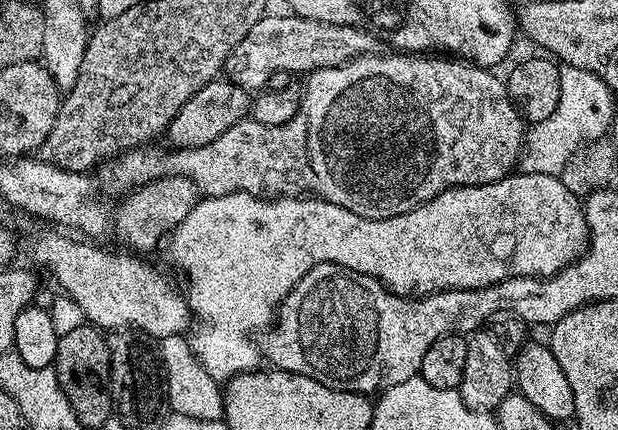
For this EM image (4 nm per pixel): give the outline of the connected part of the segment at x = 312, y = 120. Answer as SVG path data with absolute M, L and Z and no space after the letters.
M390 54L394 56L358 56L357 59L347 64L341 64L335 68L321 68L309 73L305 77L306 92L301 93L298 101L298 112L288 122L280 126L264 126L253 122L243 122L224 130L220 138L208 142L204 146L195 148L171 147L170 152L161 152L155 146L143 146L131 148L129 152L114 157L101 165L102 172L101 187L107 188L110 192L129 193L131 190L141 188L143 184L151 184L153 180L164 179L165 176L183 176L188 182L194 184L194 189L203 197L224 196L233 192L247 192L252 196L263 198L274 198L279 194L296 196L309 194L320 200L327 200L344 210L352 210L352 214L360 214L360 218L372 218L383 220L384 218L396 218L400 214L408 214L408 210L416 210L424 202L436 198L449 188L471 188L477 184L491 184L497 180L503 180L506 176L515 171L522 155L524 143L524 120L514 108L509 98L507 85L497 80L493 71L487 70L473 62L467 62L461 58L442 58L446 60L429 60L431 57L426 54Z

